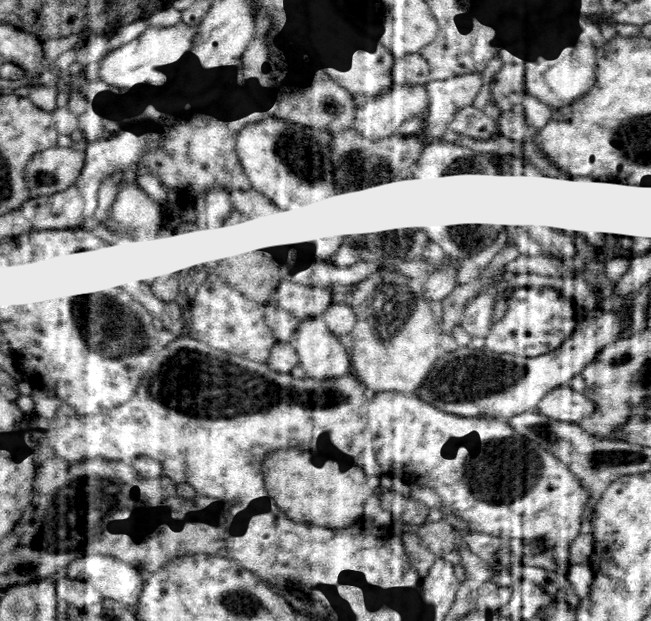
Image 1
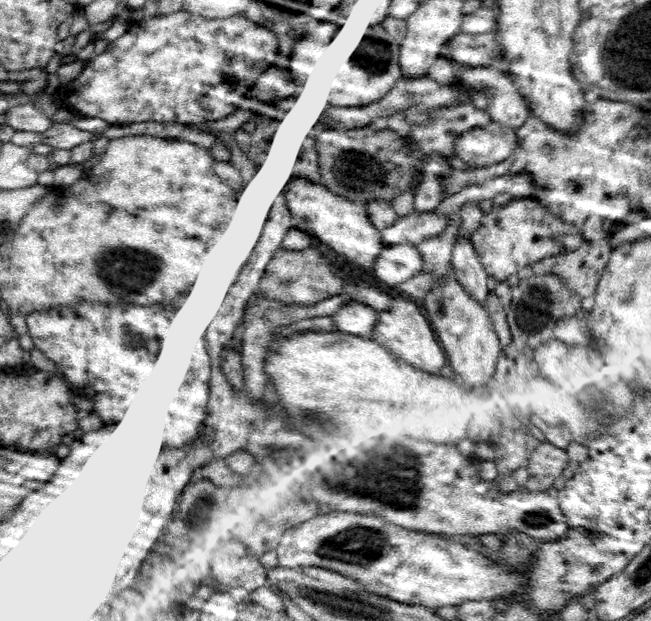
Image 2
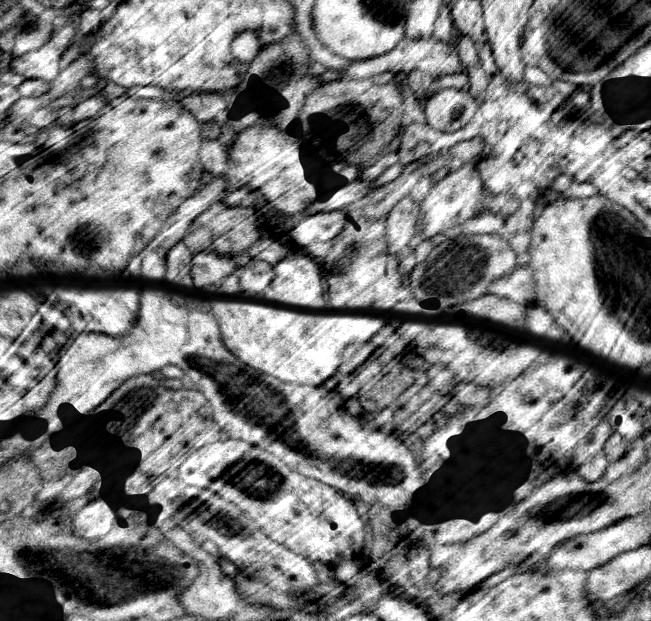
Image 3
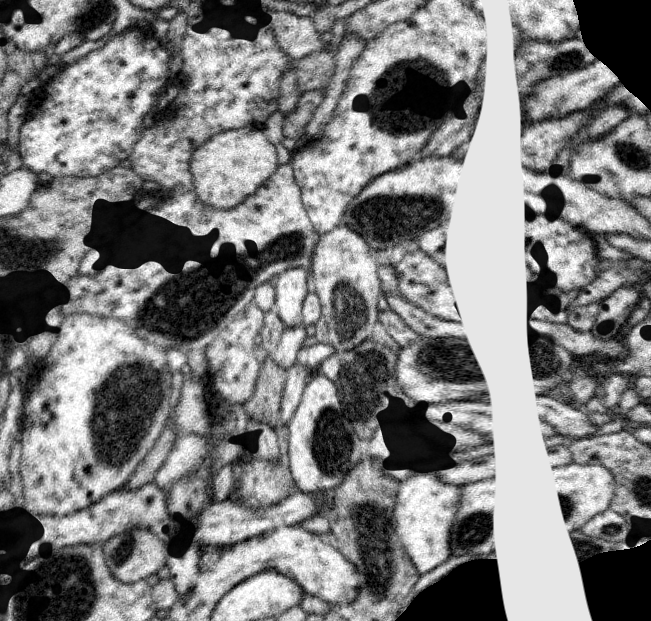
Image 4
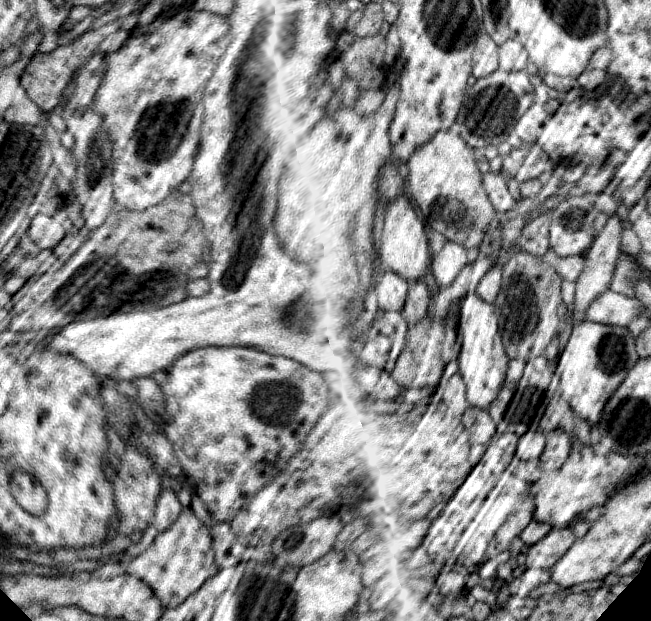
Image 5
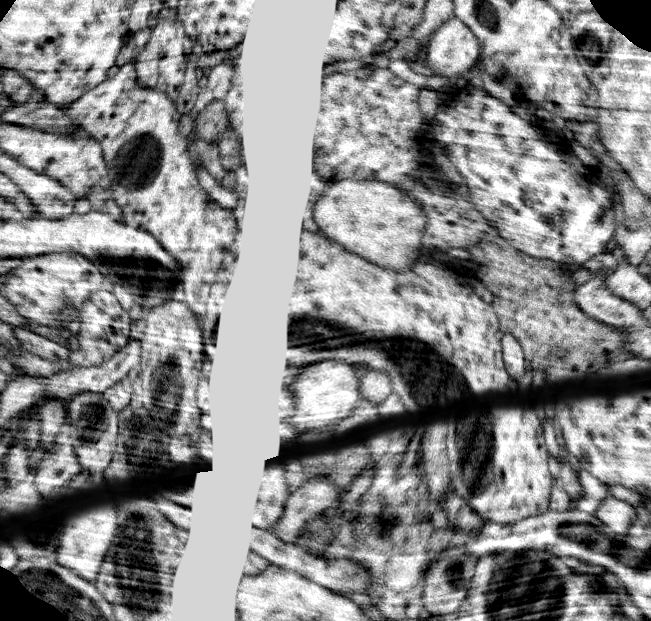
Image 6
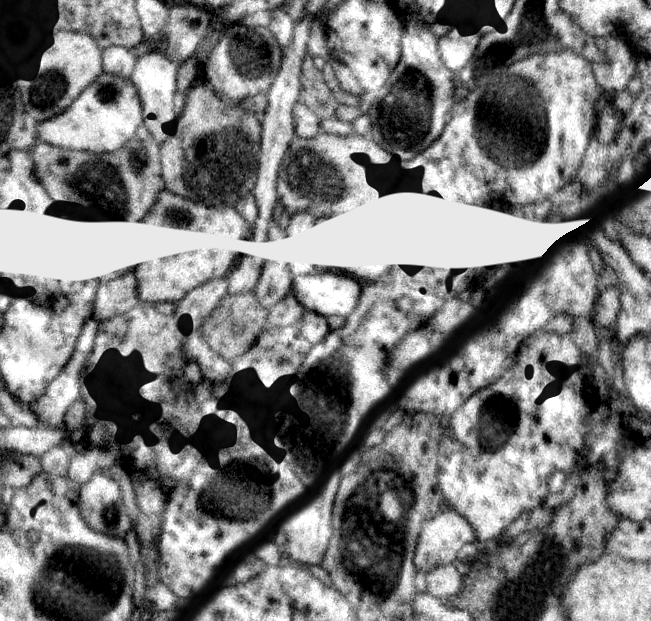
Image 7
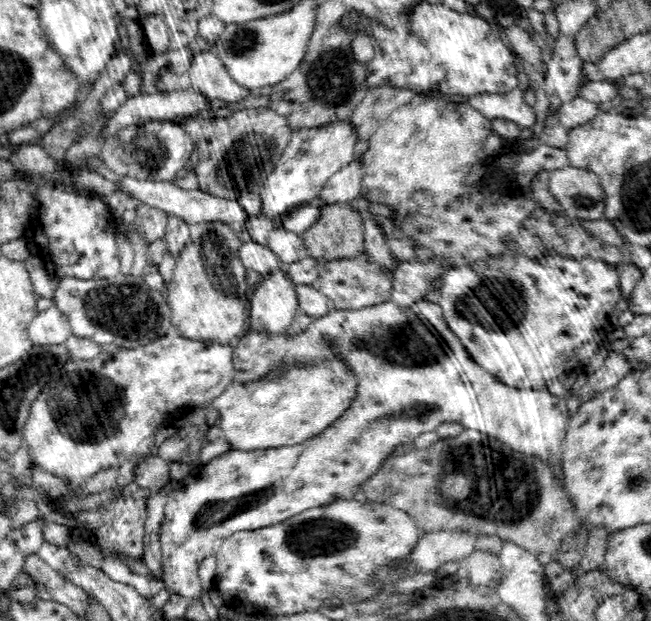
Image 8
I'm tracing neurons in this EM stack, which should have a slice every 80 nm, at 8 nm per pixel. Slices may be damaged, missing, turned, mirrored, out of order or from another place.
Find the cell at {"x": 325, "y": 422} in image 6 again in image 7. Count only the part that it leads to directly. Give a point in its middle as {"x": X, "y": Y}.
{"x": 336, "y": 294}

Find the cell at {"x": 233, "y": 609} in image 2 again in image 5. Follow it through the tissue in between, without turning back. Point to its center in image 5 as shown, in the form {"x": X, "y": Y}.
{"x": 47, "y": 230}

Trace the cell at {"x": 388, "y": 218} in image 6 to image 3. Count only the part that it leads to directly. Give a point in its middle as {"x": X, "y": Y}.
{"x": 261, "y": 320}

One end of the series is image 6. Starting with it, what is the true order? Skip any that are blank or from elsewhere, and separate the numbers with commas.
6, 4, 1, 7, 8, 5, 3, 2

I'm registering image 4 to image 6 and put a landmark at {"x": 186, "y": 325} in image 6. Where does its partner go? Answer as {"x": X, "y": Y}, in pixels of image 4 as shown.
{"x": 331, "y": 250}

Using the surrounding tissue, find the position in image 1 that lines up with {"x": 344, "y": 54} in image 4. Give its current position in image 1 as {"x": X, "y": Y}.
{"x": 465, "y": 535}

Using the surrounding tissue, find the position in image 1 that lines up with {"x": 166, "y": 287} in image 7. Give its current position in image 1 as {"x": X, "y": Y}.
{"x": 259, "y": 166}

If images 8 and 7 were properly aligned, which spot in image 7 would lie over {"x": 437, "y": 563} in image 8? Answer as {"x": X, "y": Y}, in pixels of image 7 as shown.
{"x": 465, "y": 537}

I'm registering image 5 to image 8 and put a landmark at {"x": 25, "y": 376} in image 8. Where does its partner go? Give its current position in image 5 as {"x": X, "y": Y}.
{"x": 498, "y": 3}

